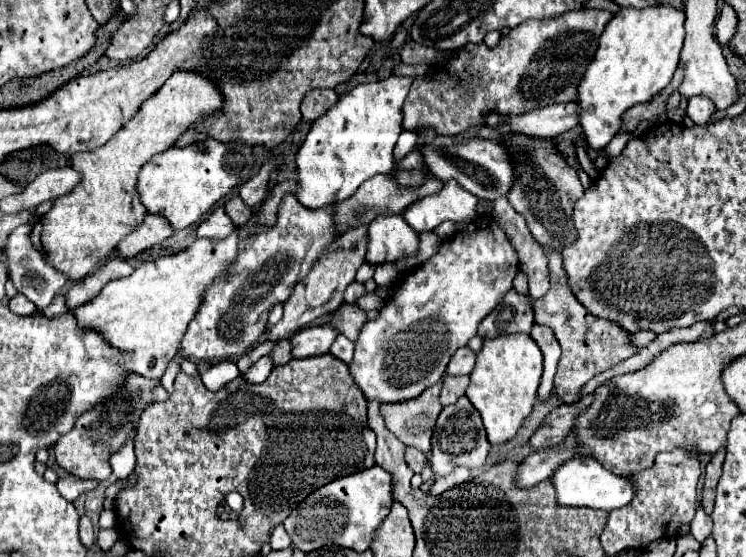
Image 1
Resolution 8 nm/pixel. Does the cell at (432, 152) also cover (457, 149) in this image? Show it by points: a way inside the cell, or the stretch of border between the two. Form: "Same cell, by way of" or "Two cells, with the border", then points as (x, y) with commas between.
Same cell, by way of (444, 149)

